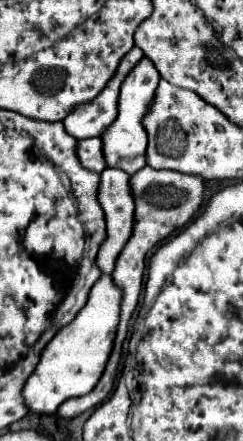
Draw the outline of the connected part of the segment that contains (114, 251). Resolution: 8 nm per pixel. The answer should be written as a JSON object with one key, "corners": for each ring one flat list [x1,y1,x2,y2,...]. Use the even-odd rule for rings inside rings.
{"corners":[[106,168,100,172,100,186,98,186,98,202,104,210,106,218,106,240,100,244,98,256,96,256,96,266,100,266,102,274,112,274,114,262,122,250,122,246,128,242,132,234,132,220,134,220,134,198,130,192,130,176,124,170,118,168]]}

